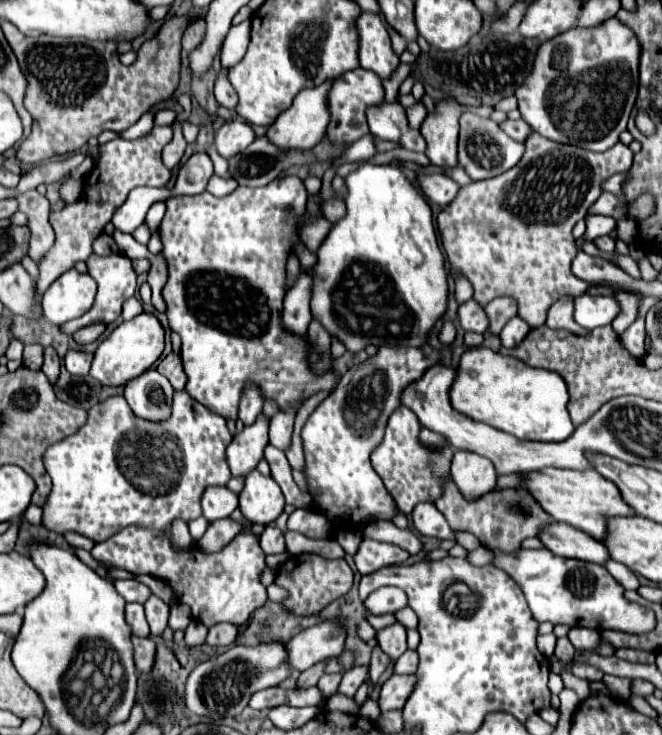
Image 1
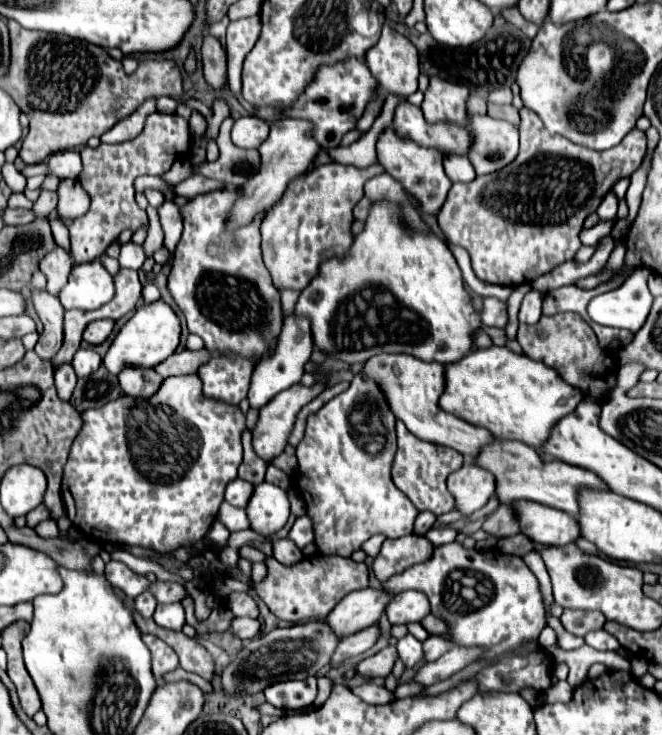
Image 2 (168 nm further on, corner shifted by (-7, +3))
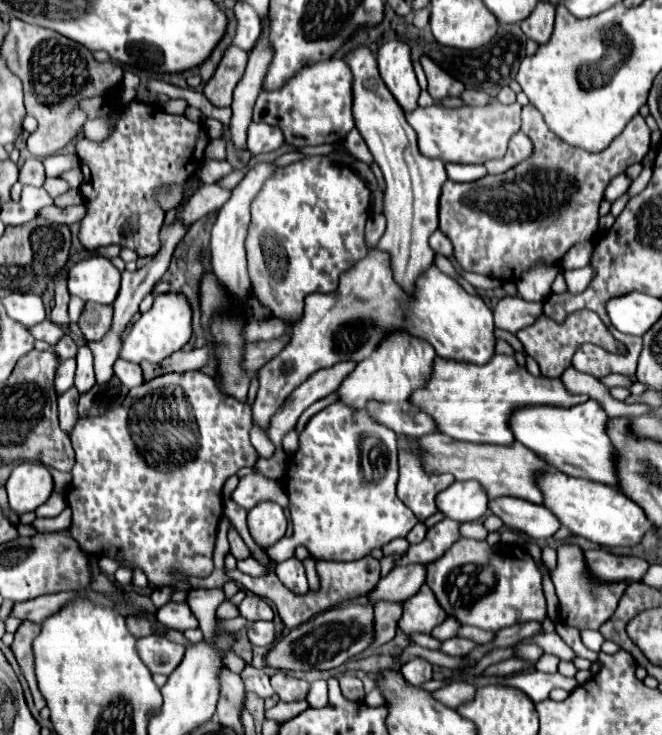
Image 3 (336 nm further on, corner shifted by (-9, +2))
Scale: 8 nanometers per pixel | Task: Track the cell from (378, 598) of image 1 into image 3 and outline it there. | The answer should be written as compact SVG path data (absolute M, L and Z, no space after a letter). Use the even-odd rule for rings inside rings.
M422 585L416 595L412 595L408 601L404 601L404 615L400 619L400 629L406 635L412 633L432 633L436 625L440 625L448 615L436 601L432 589L428 585Z

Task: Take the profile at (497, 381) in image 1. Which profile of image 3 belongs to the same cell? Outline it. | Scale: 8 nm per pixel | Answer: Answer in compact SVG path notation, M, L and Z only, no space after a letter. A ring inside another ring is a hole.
M494 355L486 365L436 357L426 385L416 389L408 401L428 413L440 433L454 437L456 441L510 445L514 443L514 437L508 427L508 417L514 409L526 405L572 407L588 399L590 397L584 395L570 395L560 379L534 379L526 369L518 367L514 357Z

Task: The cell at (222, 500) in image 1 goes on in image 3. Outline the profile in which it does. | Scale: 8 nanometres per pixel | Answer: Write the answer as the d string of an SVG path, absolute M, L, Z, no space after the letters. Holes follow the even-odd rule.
M252 473L252 475L242 477L240 483L238 483L238 487L232 491L231 498L240 507L244 507L248 511L254 505L258 505L260 501L272 501L272 503L278 503L284 509L288 505L288 497L286 497L286 491L282 489L280 481L262 477L258 473Z

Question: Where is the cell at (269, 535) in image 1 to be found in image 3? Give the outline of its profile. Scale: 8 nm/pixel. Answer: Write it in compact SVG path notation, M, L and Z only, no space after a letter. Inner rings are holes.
M286 559L282 563L276 563L274 567L278 579L296 595L304 595L308 593L308 581L306 581L306 573L304 573L304 565L298 559Z

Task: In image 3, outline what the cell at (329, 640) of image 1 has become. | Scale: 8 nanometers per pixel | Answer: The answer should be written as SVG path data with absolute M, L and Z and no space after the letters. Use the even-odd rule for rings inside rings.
M426 565L396 567L386 577L382 577L380 583L376 585L376 589L370 593L372 603L376 603L380 599L406 601L414 593L418 593L418 589L424 585L424 581L426 581Z

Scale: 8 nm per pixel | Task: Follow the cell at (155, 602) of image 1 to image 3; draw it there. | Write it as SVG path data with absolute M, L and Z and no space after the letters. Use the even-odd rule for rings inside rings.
M170 601L168 605L164 605L164 607L158 609L156 617L158 617L160 623L164 623L166 627L176 629L176 631L198 629L198 619L190 611L190 607L184 605L184 603L172 603Z

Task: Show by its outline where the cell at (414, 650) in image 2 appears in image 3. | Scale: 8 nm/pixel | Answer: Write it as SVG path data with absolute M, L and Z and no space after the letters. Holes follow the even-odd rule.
M414 659L402 665L402 675L412 683L412 685L422 685L432 679L432 665L424 659Z

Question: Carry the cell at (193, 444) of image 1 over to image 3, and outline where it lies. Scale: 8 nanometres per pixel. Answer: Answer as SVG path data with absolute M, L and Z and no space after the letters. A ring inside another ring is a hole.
M202 371L168 373L130 389L124 405L110 409L104 417L78 419L70 435L76 465L66 499L72 509L72 529L68 531L86 553L110 557L128 569L138 567L156 587L212 573L216 529L222 517L222 487L238 469L258 461L250 443L250 405L220 393L214 385L214 379Z

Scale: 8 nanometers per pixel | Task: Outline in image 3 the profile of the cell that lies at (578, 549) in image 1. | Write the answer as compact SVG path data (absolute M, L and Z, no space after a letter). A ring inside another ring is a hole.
M500 497L488 503L488 509L498 515L506 527L526 533L532 539L548 539L560 529L560 521L542 505L516 501L516 497Z

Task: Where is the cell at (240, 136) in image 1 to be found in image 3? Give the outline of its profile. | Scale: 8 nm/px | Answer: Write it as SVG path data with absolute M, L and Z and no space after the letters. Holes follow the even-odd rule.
M252 123L248 129L248 151L252 155L276 151L278 147L282 147L282 143L284 143L282 131L268 123Z

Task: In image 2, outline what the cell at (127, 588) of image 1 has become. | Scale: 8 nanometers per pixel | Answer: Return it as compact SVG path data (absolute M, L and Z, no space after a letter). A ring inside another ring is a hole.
M156 580L148 586L148 592L158 600L158 602L180 602L186 596L186 590L182 584L176 582L162 582Z

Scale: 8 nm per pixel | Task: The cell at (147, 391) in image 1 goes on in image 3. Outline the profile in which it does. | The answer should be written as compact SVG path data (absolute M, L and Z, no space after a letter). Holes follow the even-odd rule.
M118 359L118 361L116 361L116 365L114 365L114 375L116 375L116 377L122 381L122 385L126 385L126 387L138 387L138 385L144 383L140 365L130 363L130 361L124 361L124 359Z

